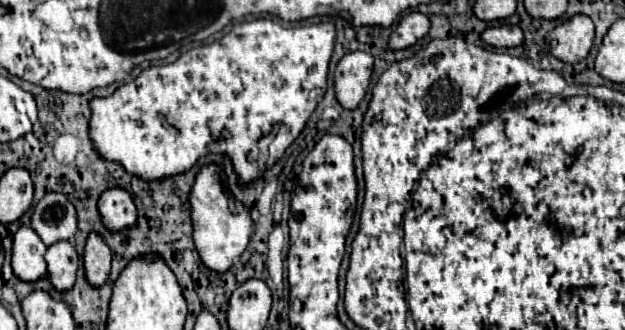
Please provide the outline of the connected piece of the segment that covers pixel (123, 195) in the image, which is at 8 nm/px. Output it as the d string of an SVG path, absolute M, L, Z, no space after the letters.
M109 188L99 198L103 224L111 230L123 230L137 222L137 208L125 188Z

